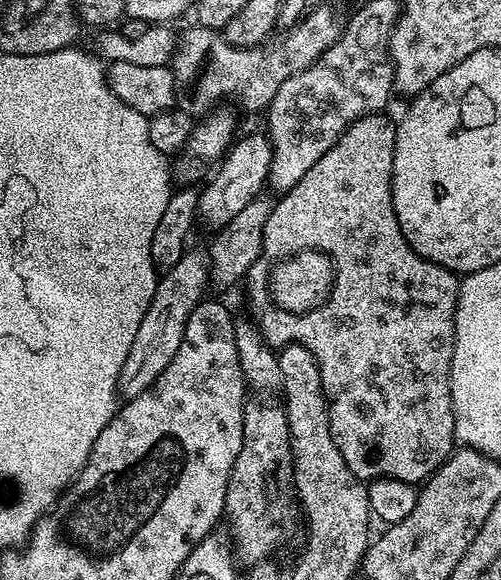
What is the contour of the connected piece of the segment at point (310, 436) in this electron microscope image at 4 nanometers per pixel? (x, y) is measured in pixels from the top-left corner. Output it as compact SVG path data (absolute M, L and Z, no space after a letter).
M292 342L289 346L280 347L277 359L281 377L280 393L285 394L283 405L289 425L289 443L293 453L293 485L296 497L300 505L301 502L305 505L305 514L309 517L311 525L317 526L321 522L321 530L325 534L341 534L346 530L350 540L357 542L364 536L369 522L371 523L369 488L362 479L355 476L355 472L351 472L347 460L343 460L343 452L339 452L339 447L335 444L335 436L331 436L329 403L325 400L315 356L311 356L307 347Z

